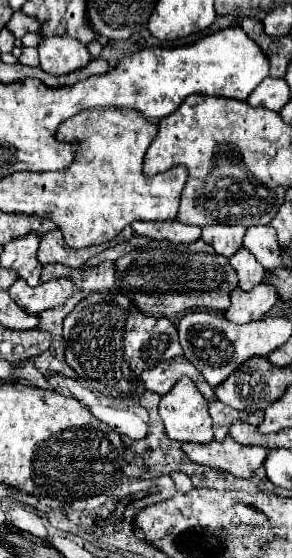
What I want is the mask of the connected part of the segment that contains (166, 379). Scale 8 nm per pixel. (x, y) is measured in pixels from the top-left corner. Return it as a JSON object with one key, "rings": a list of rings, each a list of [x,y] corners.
{"rings":[[[184,357],[170,359],[168,363],[160,363],[160,367],[144,371],[142,381],[144,381],[146,389],[156,391],[158,395],[164,395],[164,393],[168,393],[174,387],[174,383],[180,377],[190,377],[196,383],[198,391],[206,399],[214,399],[214,389],[208,387],[206,379],[200,375],[200,371],[196,371],[196,367],[192,367],[192,363],[188,363],[188,359],[184,359]]]}

